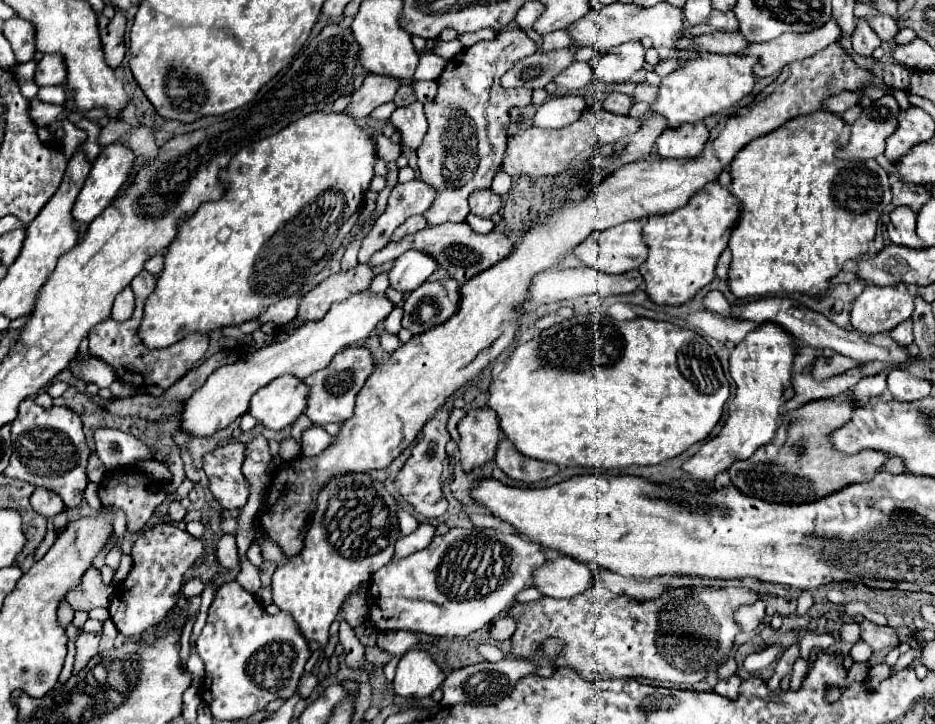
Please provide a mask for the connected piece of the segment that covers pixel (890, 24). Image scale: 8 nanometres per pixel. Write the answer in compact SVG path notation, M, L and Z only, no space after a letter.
M861 2L855 4L855 18L863 18L873 28L873 32L877 32L877 36L885 42L891 42L899 30L897 22L891 16L881 14L873 6L865 6Z

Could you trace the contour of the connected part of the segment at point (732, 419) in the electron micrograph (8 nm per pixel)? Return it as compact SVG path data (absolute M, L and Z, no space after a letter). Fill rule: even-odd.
M763 324L761 328L749 332L741 344L731 350L729 372L737 386L735 398L729 402L729 416L725 420L719 436L705 442L697 454L693 454L681 468L699 482L713 484L719 472L725 472L735 460L747 460L759 446L773 440L777 430L779 408L793 396L791 388L791 368L795 360L793 336L785 334L783 328L775 324Z

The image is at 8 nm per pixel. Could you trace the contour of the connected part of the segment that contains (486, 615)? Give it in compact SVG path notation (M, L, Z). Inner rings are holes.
M453 528L445 536L435 536L427 548L417 550L407 558L391 560L371 576L369 624L379 632L407 630L445 638L469 636L491 624L495 618L499 618L499 614L505 614L515 604L515 594L533 584L533 570L543 562L545 556L541 546L525 540L519 534L481 528Z

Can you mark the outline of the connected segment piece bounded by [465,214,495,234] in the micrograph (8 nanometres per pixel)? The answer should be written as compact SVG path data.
M469 214L467 218L465 218L465 222L475 230L475 232L487 232L489 228L493 228L495 224L489 220L489 218L479 218L479 216L475 216L475 214Z

